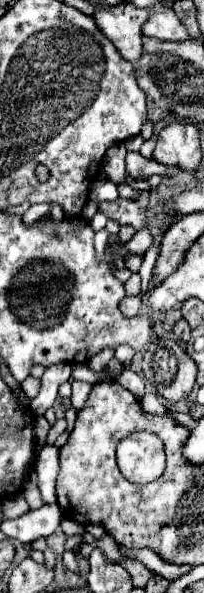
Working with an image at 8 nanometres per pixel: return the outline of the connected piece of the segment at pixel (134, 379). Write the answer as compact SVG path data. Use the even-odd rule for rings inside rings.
M125 369L116 379L116 382L124 388L127 388L127 390L129 390L133 394L135 394L135 396L137 396L137 400L140 401L141 398L144 396L144 381L143 378L137 373L129 369Z

